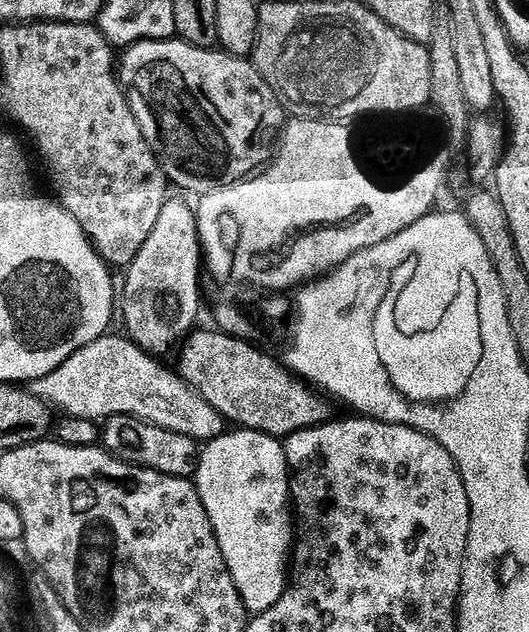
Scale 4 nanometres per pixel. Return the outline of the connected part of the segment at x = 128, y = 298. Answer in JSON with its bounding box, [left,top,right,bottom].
[122,198,202,358]

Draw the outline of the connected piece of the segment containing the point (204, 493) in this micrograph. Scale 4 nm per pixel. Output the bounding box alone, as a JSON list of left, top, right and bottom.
[194,431,294,614]

